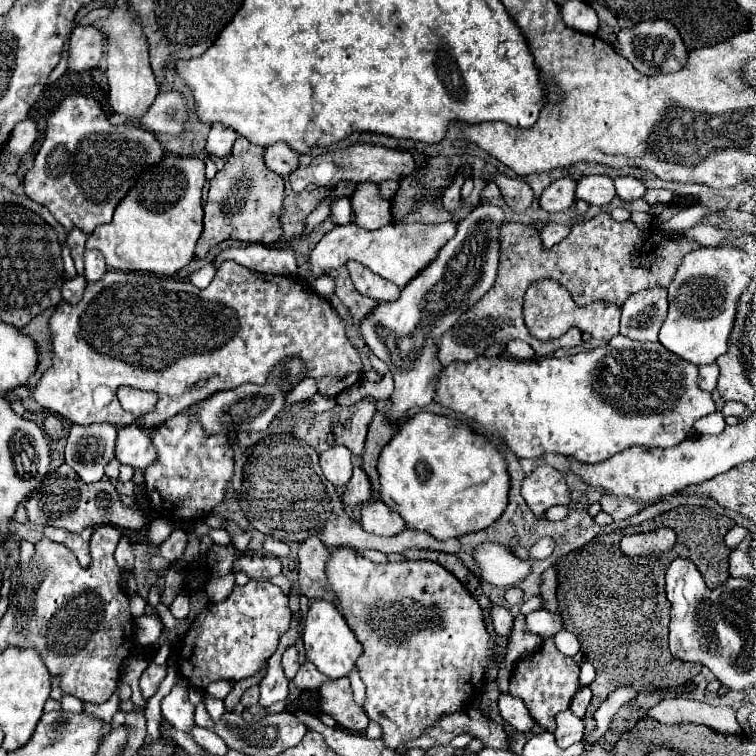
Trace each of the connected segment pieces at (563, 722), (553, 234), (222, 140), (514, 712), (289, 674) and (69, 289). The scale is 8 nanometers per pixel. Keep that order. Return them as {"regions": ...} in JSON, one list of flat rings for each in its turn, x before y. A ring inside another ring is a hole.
{"regions":[[[565,709,559,713,559,723,555,729,555,739,559,747,569,747,581,741,583,733,585,733,585,723,581,717,577,717,571,709]],[[549,223,541,231,541,237,543,237,543,245,545,247,553,247,557,241,563,241,567,235,569,235,569,227,567,225,559,225,559,223]],[[215,123,209,131,209,139,207,139,207,151,217,155,217,157,227,157,233,143,237,141,237,131,233,131,231,127,223,127,221,123]],[[499,693,499,699,497,699,497,707,499,707,499,713,501,717,519,733,525,733,533,727,533,719,527,711,527,707,521,703,521,699,513,697,511,693]],[[289,647,283,653,283,669,285,669,285,677,287,679,293,679,295,673,299,671,299,655,297,655,295,647]],[[77,275,77,277,73,277,73,279,67,279,65,283,63,283,63,287,61,287,61,295,63,295,63,299,67,301,67,303,71,303,71,305,77,305,79,301,81,301,81,297,83,297,83,289,85,289,85,277,81,277,81,275]]]}

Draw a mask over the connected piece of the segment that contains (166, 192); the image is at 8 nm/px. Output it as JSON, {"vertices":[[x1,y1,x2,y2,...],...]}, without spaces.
{"vertices":[[167,155,141,175,135,189,119,203,113,221,101,225,87,239,87,249,103,253,111,269,173,275,195,259,195,245,203,233,201,189,205,163,197,157]]}

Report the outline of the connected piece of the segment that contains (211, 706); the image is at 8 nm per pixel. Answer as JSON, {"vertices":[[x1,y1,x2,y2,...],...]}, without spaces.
{"vertices":[[207,695,207,699,205,699,205,707,207,707,207,713,211,715,211,719,213,719,213,721,219,721,219,719,221,719,221,715,225,713,225,705,223,705,223,701,211,699,209,695]]}

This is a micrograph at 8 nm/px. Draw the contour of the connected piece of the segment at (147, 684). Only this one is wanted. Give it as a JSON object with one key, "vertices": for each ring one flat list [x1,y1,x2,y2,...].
{"vertices":[[151,663,151,665,143,671,143,675,141,675,141,679,139,679,139,687,141,687,141,693,143,693,145,699,149,699,151,695,155,695,155,691,157,691,159,683,163,681,163,677,165,677,165,667,159,667,159,665,155,665,155,663]]}

